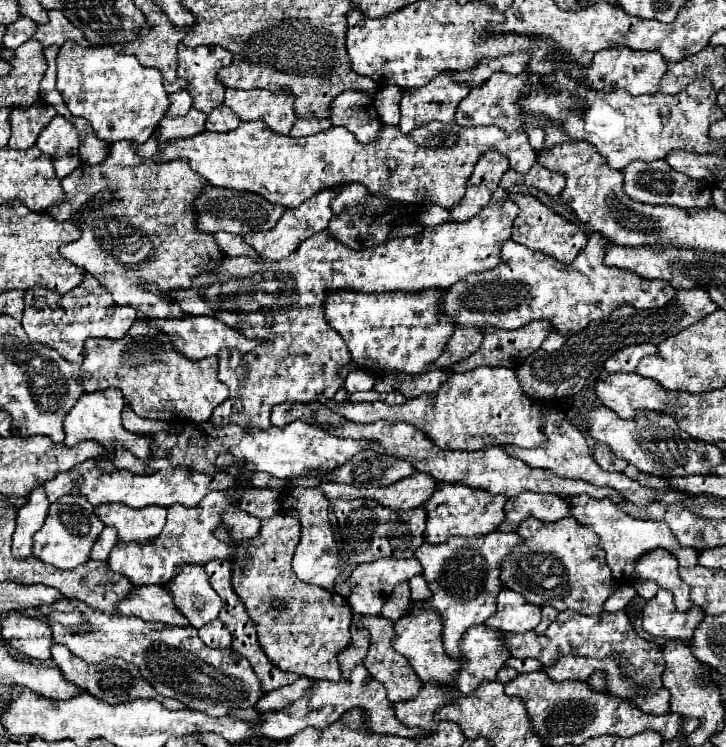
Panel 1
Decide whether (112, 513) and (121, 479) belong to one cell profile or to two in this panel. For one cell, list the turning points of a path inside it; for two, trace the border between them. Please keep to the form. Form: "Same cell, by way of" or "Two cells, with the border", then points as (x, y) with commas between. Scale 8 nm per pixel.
Two cells, with the border (95, 507), (105, 503), (118, 503), (126, 504), (126, 506), (130, 506), (130, 508), (137, 509), (153, 505), (164, 507), (167, 509)

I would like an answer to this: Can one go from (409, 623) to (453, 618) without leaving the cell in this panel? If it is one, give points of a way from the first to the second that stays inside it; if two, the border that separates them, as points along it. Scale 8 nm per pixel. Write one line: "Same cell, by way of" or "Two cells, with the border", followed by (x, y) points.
Two cells, with the border (428, 601), (442, 617), (444, 648), (454, 658), (458, 659), (461, 656), (460, 644), (464, 632), (472, 626), (485, 624)

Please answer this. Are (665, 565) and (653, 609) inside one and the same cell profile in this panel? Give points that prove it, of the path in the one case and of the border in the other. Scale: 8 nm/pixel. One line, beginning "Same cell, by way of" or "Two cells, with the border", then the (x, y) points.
Two cells, with the border (642, 602), (651, 600), (659, 592), (659, 589), (666, 589), (673, 595), (674, 604), (678, 610), (687, 612), (693, 605)

